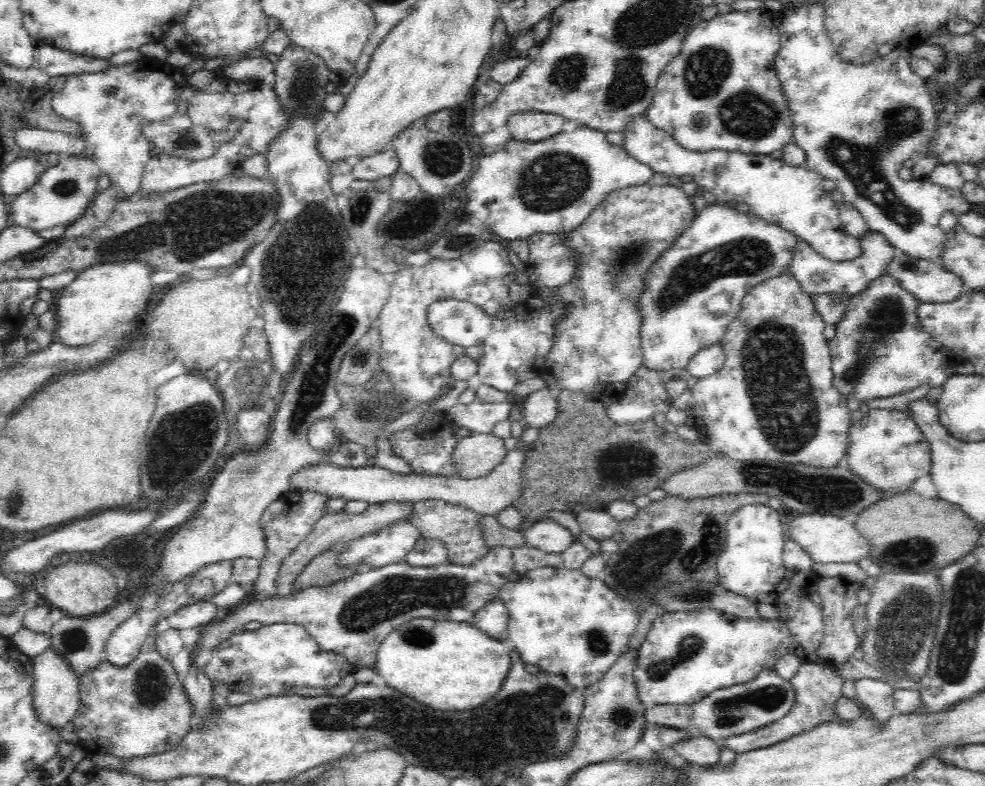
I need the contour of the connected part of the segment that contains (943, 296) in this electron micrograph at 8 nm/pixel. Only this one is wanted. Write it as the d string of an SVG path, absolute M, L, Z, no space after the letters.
M896 251L887 272L900 281L921 304L948 304L965 292L962 279L950 272L941 260L916 260Z

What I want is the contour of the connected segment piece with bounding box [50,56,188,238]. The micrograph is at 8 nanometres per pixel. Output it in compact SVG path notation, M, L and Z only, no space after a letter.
M140 56L131 63L109 66L96 72L68 75L64 86L53 94L53 112L60 118L76 122L80 127L86 157L97 164L100 172L110 177L112 186L91 204L86 212L64 235L86 236L108 218L116 197L132 194L140 189L145 164L152 157L151 146L144 136L144 128L152 122L170 118L177 109L180 94L188 86L182 67L148 56Z

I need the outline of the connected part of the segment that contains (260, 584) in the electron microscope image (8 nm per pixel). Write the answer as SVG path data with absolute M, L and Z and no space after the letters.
M296 490L296 494L300 496L296 503L288 504L283 512L269 523L267 527L263 528L266 539L266 556L264 556L264 560L260 560L260 563L262 563L260 576L254 582L254 586L259 592L257 595L254 595L255 598L262 599L280 595L275 586L275 578L280 570L282 561L310 534L316 522L326 514L324 509L324 504L328 500L326 495L310 490Z

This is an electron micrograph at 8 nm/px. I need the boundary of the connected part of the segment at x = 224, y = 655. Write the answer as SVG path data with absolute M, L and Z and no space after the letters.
M280 623L244 628L234 633L228 640L219 644L211 653L210 660L201 668L204 676L228 688L228 692L241 691L247 694L249 701L264 700L270 696L291 695L300 688L334 688L352 667L348 664L344 653L325 651L299 624Z

